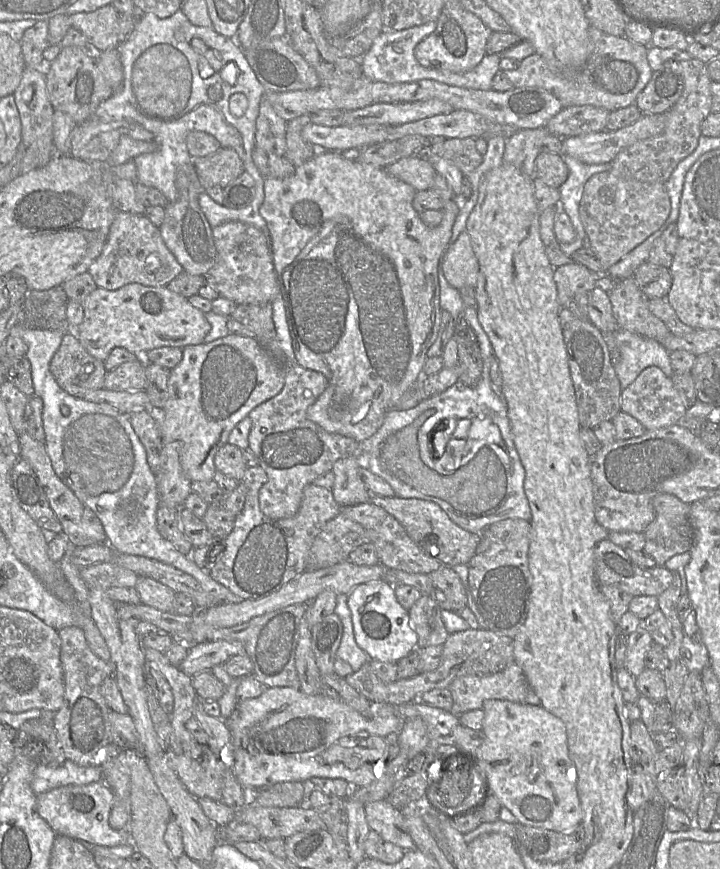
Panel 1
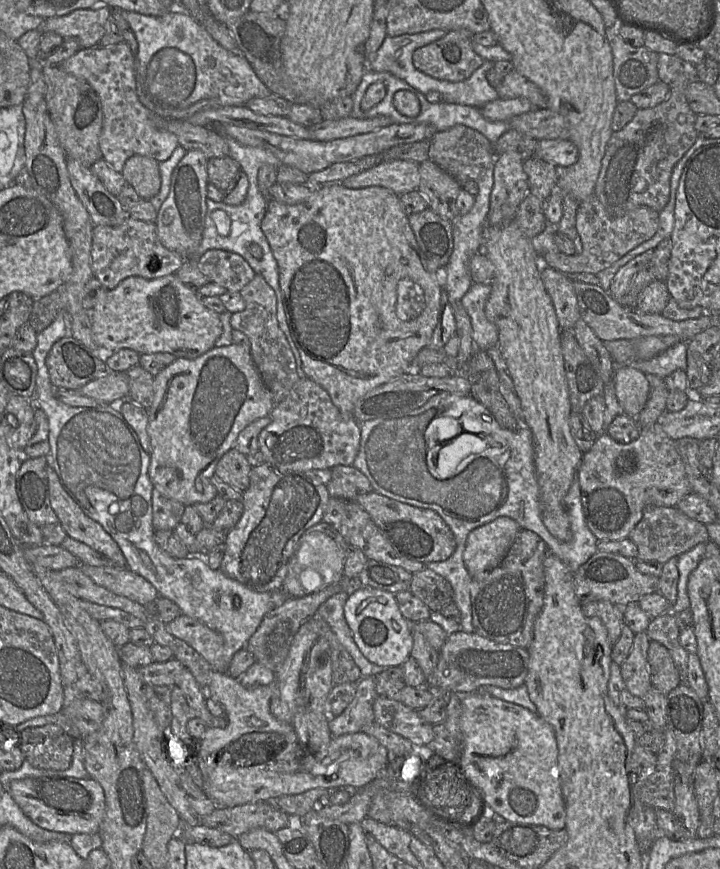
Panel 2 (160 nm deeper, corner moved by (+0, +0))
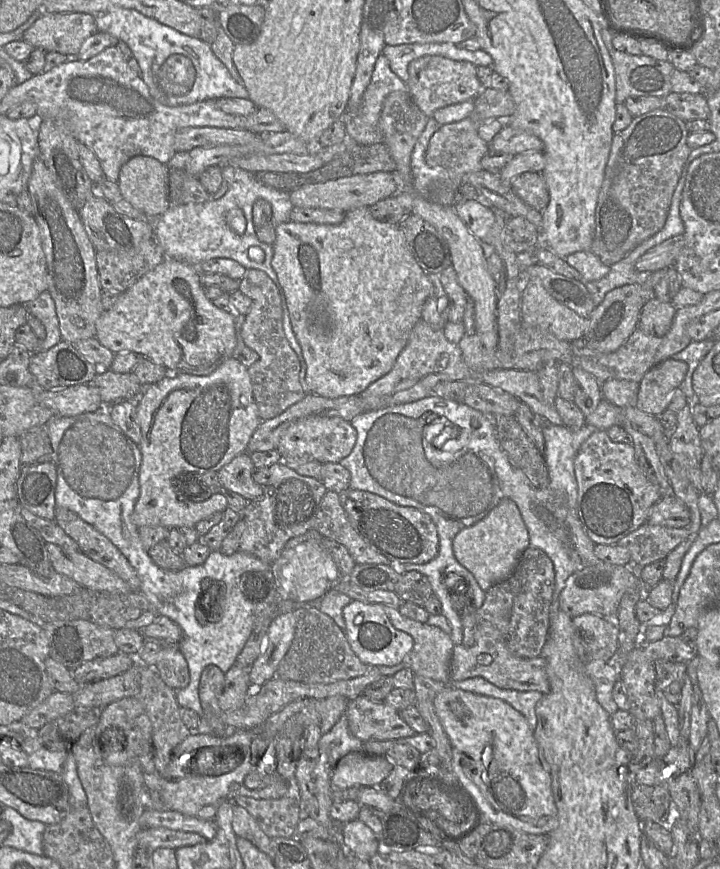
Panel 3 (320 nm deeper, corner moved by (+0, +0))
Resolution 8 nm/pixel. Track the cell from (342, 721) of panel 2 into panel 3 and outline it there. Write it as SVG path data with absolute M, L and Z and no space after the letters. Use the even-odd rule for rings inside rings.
M345 711L331 730L321 735L318 749L333 770L343 756L353 751L361 751L363 744L362 740L351 733Z

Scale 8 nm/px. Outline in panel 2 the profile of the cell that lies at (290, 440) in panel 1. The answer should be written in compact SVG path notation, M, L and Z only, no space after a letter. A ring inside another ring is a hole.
M308 377L300 378L289 391L288 395L274 408L269 414L271 422L259 433L258 444L259 451L263 454L265 463L269 463L276 467L280 472L306 472L315 469L332 469L338 465L352 465L360 445L360 423L357 422L352 415L343 415L339 409L332 403L329 394L314 381Z

